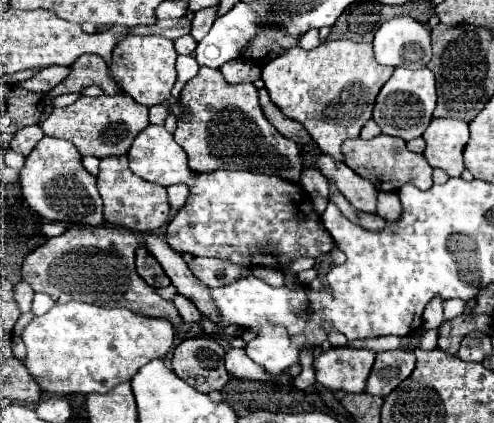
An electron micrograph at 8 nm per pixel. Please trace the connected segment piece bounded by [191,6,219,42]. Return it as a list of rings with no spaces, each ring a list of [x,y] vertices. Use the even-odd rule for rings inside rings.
[[[207,6],[207,8],[201,8],[199,12],[195,12],[191,36],[193,36],[197,42],[211,30],[213,20],[217,18],[217,8],[219,8],[219,6]]]

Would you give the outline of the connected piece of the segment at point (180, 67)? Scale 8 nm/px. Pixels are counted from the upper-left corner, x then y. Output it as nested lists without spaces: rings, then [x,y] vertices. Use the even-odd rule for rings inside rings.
[[[181,54],[181,56],[177,56],[175,68],[177,71],[175,88],[181,89],[181,86],[185,84],[185,80],[191,80],[191,78],[197,74],[199,64],[195,62],[193,56],[183,56],[183,54]]]

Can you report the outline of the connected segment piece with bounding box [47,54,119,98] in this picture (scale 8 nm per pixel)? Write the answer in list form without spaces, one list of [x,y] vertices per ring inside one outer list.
[[[83,54],[81,58],[77,58],[77,62],[73,62],[69,66],[69,74],[63,82],[59,82],[47,96],[55,98],[61,94],[71,94],[71,92],[83,92],[87,86],[99,86],[103,90],[103,94],[107,96],[115,96],[119,94],[119,86],[117,82],[109,76],[107,70],[107,62],[97,56],[97,54]]]

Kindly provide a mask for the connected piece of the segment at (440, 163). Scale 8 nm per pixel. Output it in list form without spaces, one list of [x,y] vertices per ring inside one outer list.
[[[433,118],[423,132],[427,148],[423,156],[433,168],[443,168],[449,176],[463,172],[463,148],[469,140],[467,122],[457,118]]]

